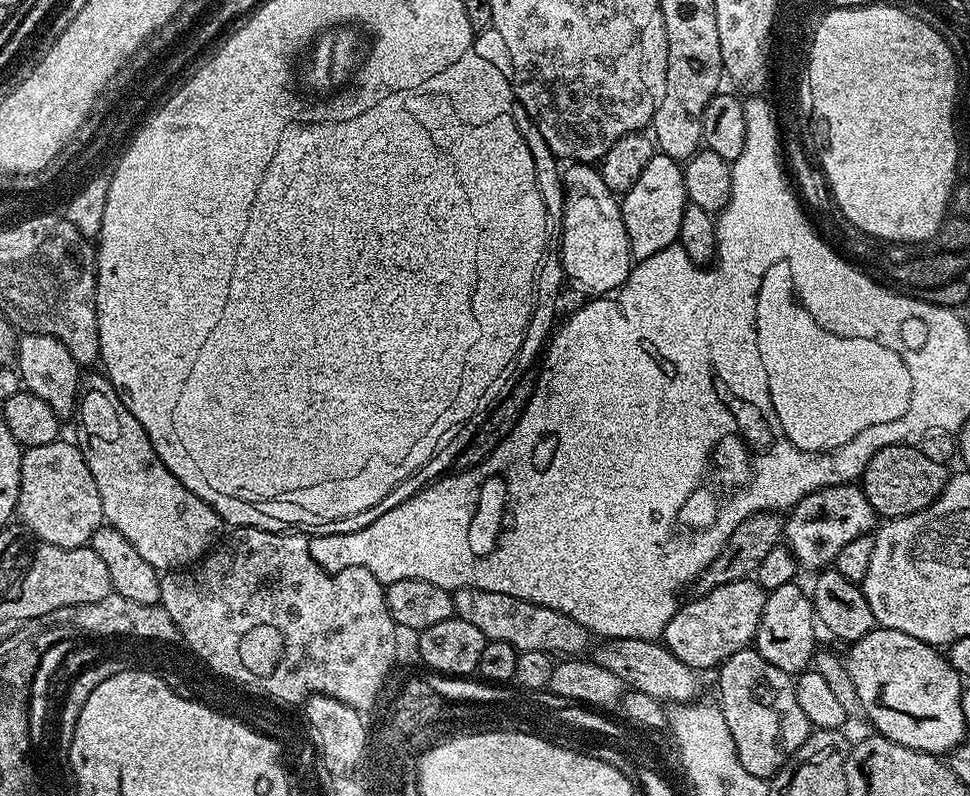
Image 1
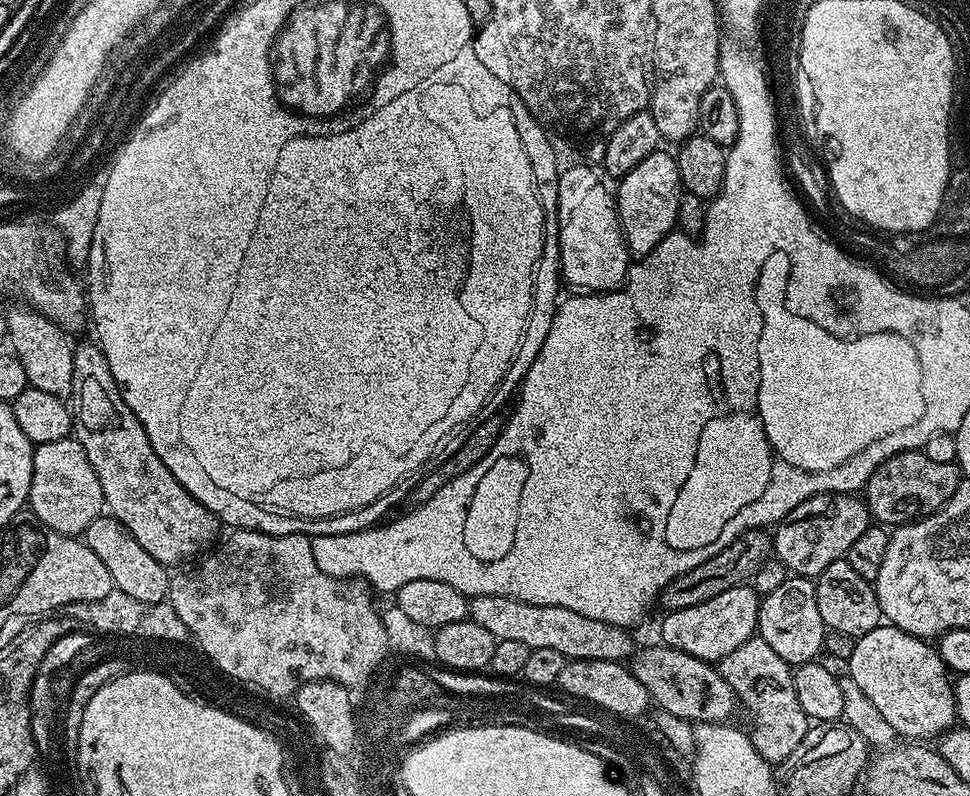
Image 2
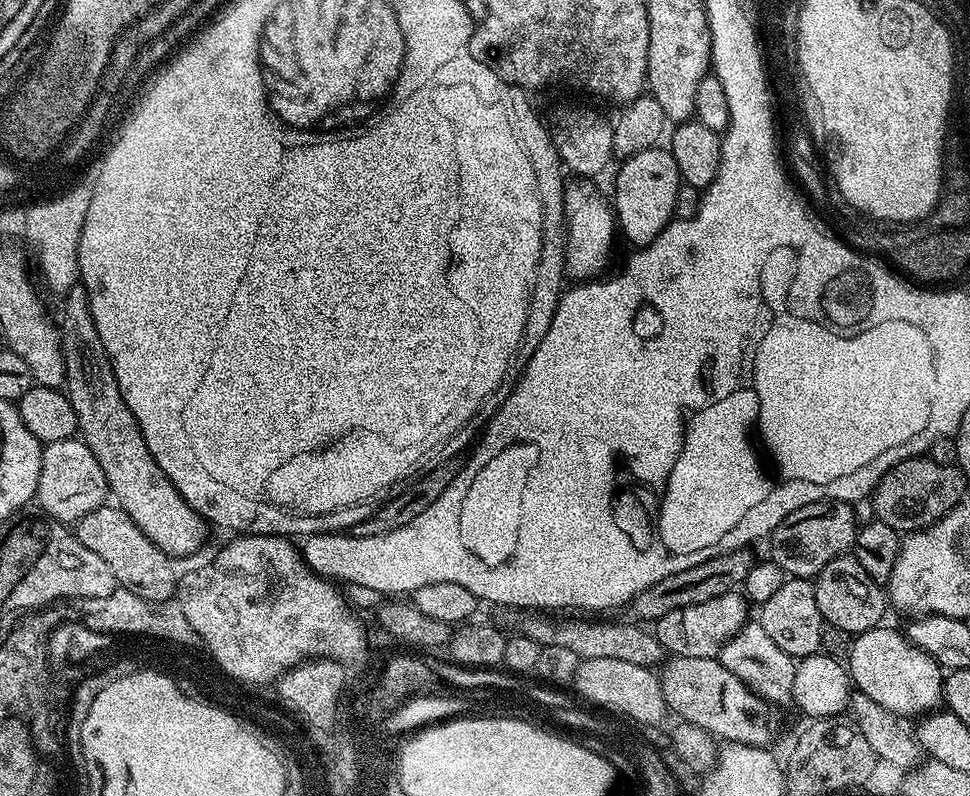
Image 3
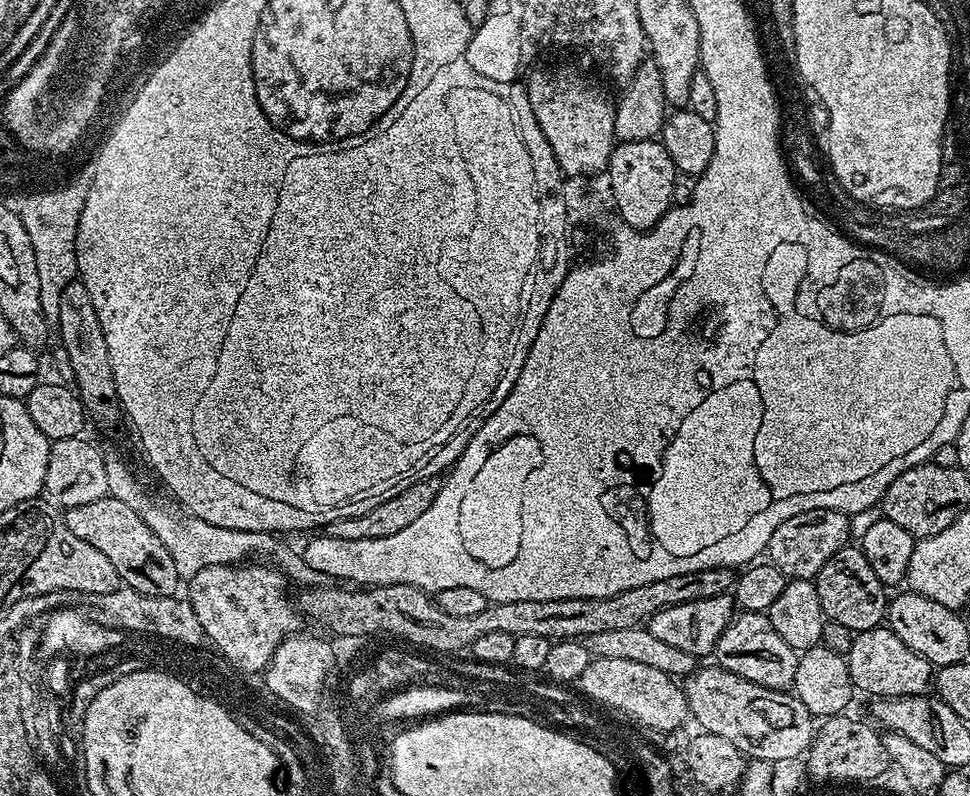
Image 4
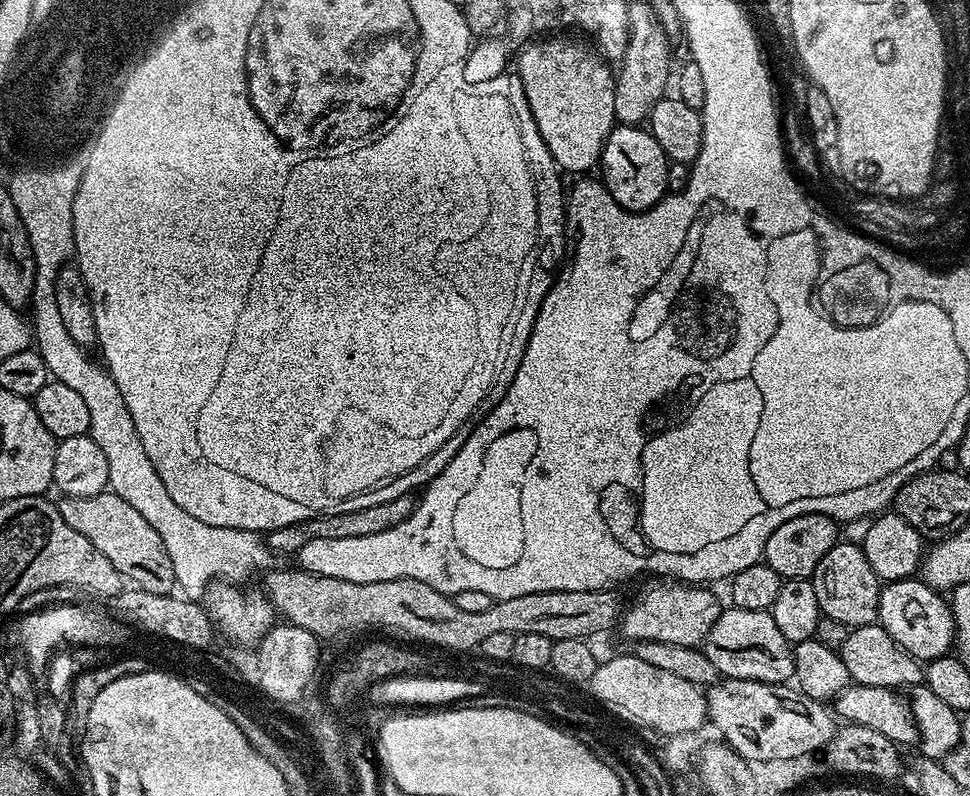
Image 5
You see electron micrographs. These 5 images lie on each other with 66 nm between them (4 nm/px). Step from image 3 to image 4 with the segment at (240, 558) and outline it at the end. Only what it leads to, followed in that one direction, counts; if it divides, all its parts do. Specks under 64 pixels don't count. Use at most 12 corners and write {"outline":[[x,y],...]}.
{"outline":[[267,563],[206,566],[186,599],[243,668],[300,624]]}

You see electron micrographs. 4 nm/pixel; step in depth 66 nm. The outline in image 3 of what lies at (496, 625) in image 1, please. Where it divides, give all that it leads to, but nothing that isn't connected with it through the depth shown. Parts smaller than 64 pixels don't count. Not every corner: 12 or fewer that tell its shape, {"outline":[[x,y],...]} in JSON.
{"outline":[[524,614],[519,635],[581,660],[655,669],[666,653],[647,627]]}

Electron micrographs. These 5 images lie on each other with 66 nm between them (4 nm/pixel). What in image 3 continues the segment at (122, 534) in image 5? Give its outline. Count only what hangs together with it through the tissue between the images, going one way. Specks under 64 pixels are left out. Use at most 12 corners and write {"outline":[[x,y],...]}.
{"outline":[[119,506],[76,521],[82,546],[119,587],[154,602],[177,595],[178,571]]}

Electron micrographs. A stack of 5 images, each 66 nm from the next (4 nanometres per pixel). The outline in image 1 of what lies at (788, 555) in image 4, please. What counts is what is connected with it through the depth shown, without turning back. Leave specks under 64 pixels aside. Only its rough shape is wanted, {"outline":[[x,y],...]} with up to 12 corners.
{"outline":[[835,484],[790,509],[783,539],[823,570],[877,524],[863,487]]}

